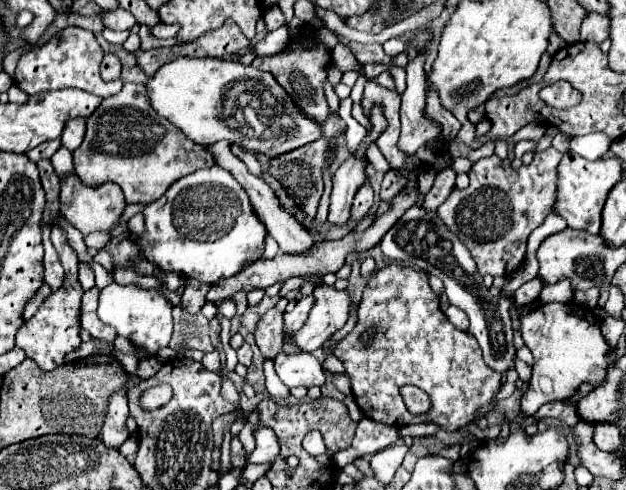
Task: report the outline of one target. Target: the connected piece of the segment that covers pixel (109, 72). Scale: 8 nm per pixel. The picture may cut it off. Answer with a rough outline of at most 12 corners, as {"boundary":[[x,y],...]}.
{"boundary":[[105,53],[101,77],[105,81],[117,79],[121,61],[115,53]]}

